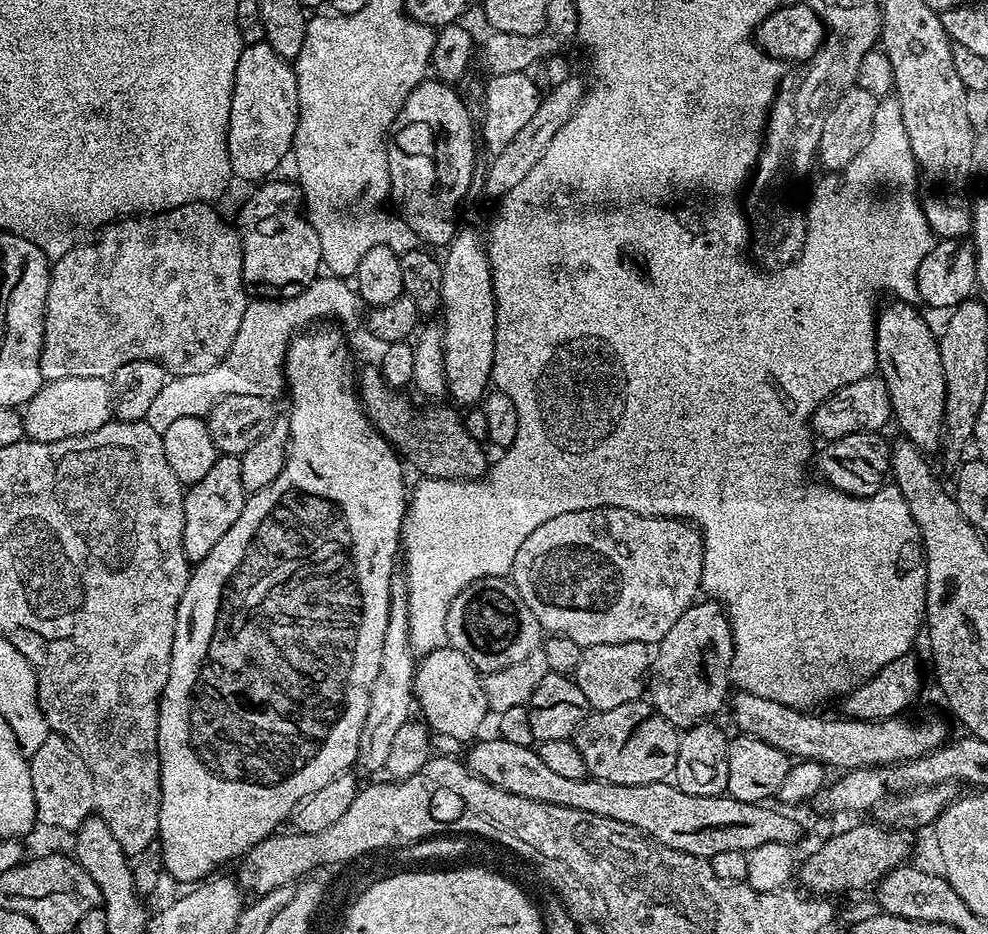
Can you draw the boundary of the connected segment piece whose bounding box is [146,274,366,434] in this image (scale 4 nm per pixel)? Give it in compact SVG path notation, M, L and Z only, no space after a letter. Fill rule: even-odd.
M321 274L307 287L297 292L300 293L297 296L290 297L289 300L249 299L246 314L242 318L242 326L238 326L238 335L234 338L226 358L222 362L218 362L218 366L214 366L214 370L206 370L206 374L186 374L185 376L174 376L165 379L162 391L158 393L158 398L154 398L154 403L148 411L146 417L148 424L154 426L154 430L158 430L163 434L171 424L178 422L178 418L207 417L208 411L219 400L230 394L254 394L255 396L276 398L276 395L282 390L285 391L286 388L284 356L288 353L288 343L297 334L317 322L328 322L331 321L328 320L331 316L337 316L338 319L344 320L342 328L345 333L351 334L351 332L354 332L358 334L365 331L366 320L362 312L360 316L361 301L358 299L355 287L347 279L331 274Z

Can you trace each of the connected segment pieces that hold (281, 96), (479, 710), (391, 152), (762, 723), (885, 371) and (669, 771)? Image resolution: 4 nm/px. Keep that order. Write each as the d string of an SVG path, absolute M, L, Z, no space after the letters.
M267 42L245 44L238 54L238 70L234 70L234 90L230 102L230 126L228 127L228 153L233 177L239 180L263 182L285 159L289 159L298 126L298 82L295 67L289 61L274 54Z
M451 646L435 648L417 663L414 700L418 708L420 704L423 723L436 736L449 736L452 740L475 741L481 735L484 719L490 716L481 673L476 671L466 654Z
M425 78L406 99L402 110L391 121L392 141L387 141L388 169L390 170L390 196L400 219L414 230L419 241L425 245L441 244L447 246L458 229L456 211L460 208L464 196L469 195L468 187L473 172L477 171L476 144L478 148L478 128L472 124L472 112L464 105L462 97L451 84L443 84L435 78Z
M741 691L731 697L730 708L731 704L732 720L743 735L770 742L797 761L817 760L825 766L833 764L839 770L914 760L939 748L950 736L948 724L940 716L928 716L925 720L904 720L908 718L903 715L889 720L831 720L828 716L812 716L816 714Z
M893 299L876 316L876 366L890 394L894 424L925 454L941 447L944 432L946 378L942 374L942 354L937 333L912 302Z
M641 698L614 706L614 710L593 711L580 724L574 743L578 754L582 754L582 762L586 762L591 779L638 786L667 781L673 775L680 737L677 728L666 722L647 699Z

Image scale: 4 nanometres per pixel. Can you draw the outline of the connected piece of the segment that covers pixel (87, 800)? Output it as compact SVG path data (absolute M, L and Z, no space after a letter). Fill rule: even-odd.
M49 734L46 742L38 746L38 750L30 753L28 762L30 782L34 786L34 806L36 819L48 828L61 828L68 834L75 833L88 816L93 815L96 808L94 794L94 778L76 753L76 748L62 736Z

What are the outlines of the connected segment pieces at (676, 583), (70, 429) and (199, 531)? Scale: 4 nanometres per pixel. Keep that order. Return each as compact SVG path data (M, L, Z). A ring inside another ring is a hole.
M591 508L590 510L574 510L566 514L558 514L558 518L550 518L550 522L542 522L534 534L518 546L518 554L514 554L514 566L510 573L512 585L522 594L522 602L530 606L530 614L538 618L541 629L548 634L559 634L578 642L583 649L599 644L617 644L618 642L642 642L649 646L659 644L660 639L682 618L682 614L697 603L702 589L702 562L704 561L704 543L700 537L700 529L687 520L673 520L670 516L643 516L634 514L625 508Z
M58 378L47 381L30 402L22 405L24 418L24 435L34 442L62 442L82 434L90 434L113 419L112 385L105 378Z
M217 455L214 466L198 482L187 485L184 493L184 529L182 530L182 550L193 565L202 562L214 546L238 522L246 493L242 486L242 462L239 456Z

